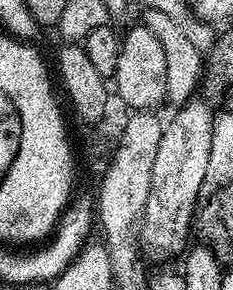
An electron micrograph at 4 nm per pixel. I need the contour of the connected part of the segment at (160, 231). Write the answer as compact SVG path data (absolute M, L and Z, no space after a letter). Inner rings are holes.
M194 98L174 112L177 113L161 129L159 150L155 150L155 167L151 169L151 190L139 221L139 244L146 257L180 257L186 251L190 243L189 228L191 232L197 215L199 186L203 186L207 158L211 158L215 119L212 106L205 100Z

